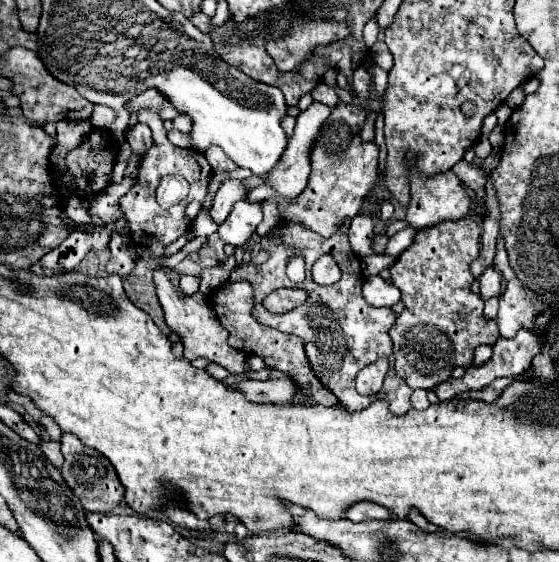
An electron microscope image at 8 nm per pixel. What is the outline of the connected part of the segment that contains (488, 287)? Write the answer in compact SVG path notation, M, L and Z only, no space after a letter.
M490 266L490 268L486 268L486 272L482 272L482 274L480 274L478 282L480 282L480 296L482 296L484 300L500 294L502 276L500 276L492 266Z

